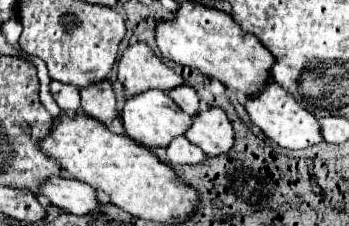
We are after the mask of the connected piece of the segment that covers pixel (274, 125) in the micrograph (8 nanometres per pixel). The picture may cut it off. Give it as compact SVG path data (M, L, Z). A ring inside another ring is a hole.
M270 81L258 97L250 97L246 101L246 111L250 115L250 121L254 125L258 125L264 131L264 135L268 139L272 139L274 143L278 143L280 147L306 149L306 147L318 145L322 141L322 131L320 131L318 119L310 111L300 107L300 103L274 81Z

